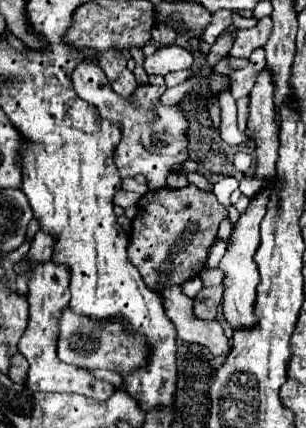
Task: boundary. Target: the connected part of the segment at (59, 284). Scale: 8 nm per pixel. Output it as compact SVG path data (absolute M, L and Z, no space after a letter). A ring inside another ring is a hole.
M47 262L33 266L33 274L29 278L29 324L25 334L19 340L19 352L29 362L29 376L27 386L37 390L49 390L49 392L81 392L87 398L93 400L107 400L113 396L115 386L105 380L97 380L89 376L85 368L67 364L57 358L57 340L59 340L59 320L63 310L69 304L69 272L61 268L59 264Z

